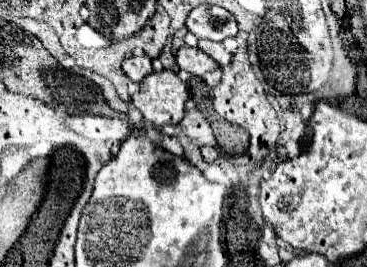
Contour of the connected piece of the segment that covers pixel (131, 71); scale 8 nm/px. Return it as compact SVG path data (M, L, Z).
M133 55L131 59L125 59L123 61L123 71L135 81L139 83L141 79L145 79L153 67L151 67L151 59L147 55Z

